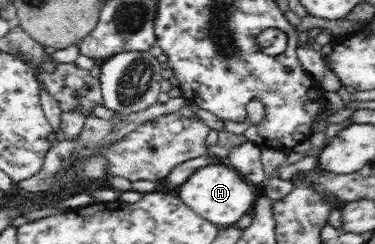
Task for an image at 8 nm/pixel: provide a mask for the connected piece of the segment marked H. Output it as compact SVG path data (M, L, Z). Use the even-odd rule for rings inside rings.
M212 163L197 168L181 185L175 195L196 214L221 228L230 227L248 213L254 204L254 186L227 163Z

